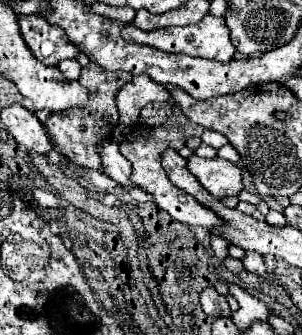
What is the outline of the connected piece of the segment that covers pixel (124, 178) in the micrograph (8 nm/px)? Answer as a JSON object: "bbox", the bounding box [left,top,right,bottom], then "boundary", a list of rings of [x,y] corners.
{"bbox":[98,138,134,188],"boundary":[[[106,138],[102,140],[102,144],[98,146],[98,154],[102,158],[104,164],[104,172],[116,180],[118,184],[122,184],[124,188],[132,188],[134,184],[130,182],[130,162],[120,154],[118,150],[118,142],[114,138]]]}

